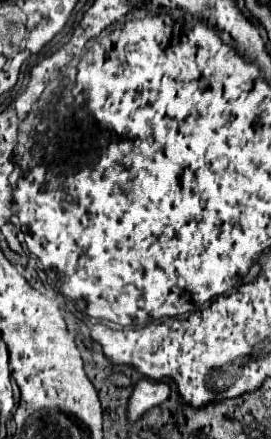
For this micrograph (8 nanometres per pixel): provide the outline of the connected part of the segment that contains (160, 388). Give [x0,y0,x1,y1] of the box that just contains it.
[128,379,170,421]

